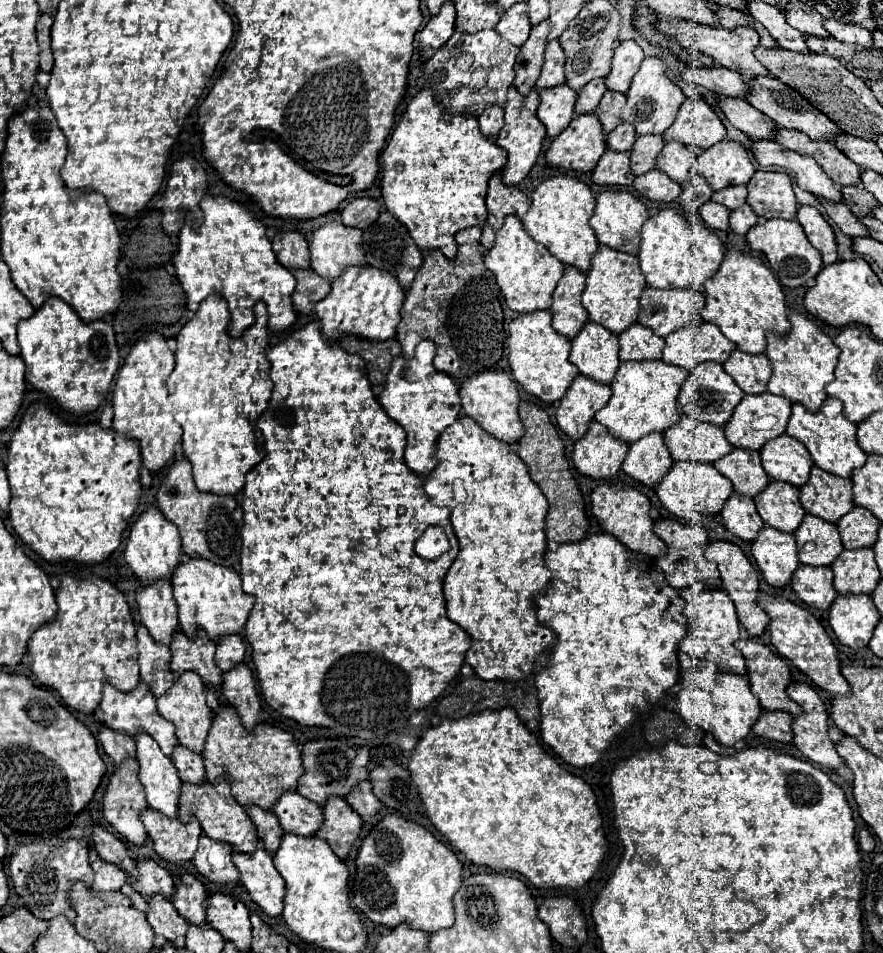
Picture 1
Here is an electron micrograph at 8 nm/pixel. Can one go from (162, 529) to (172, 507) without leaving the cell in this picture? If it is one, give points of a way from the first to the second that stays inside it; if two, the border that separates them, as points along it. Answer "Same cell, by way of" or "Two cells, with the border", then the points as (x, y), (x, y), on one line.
Two cells, with the border (159, 508), (164, 513), (164, 516), (178, 527), (183, 554)

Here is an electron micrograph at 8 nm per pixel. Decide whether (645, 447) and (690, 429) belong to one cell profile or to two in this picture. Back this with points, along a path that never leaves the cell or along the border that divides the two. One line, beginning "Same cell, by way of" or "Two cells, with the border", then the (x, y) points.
Two cells, with the border (663, 433), (664, 442), (666, 443), (666, 446), (668, 447), (670, 454), (672, 455), (673, 461)

